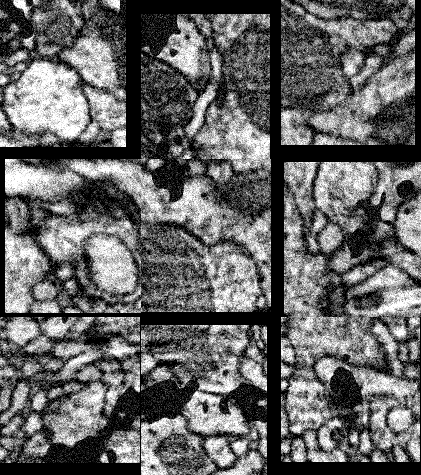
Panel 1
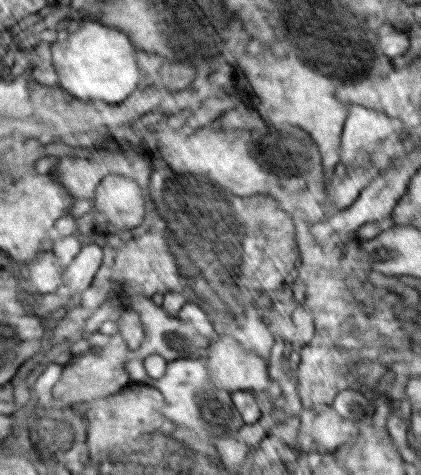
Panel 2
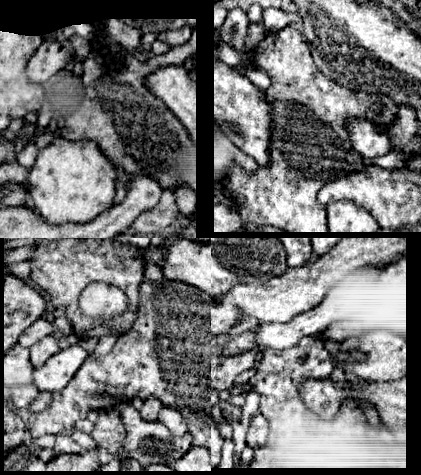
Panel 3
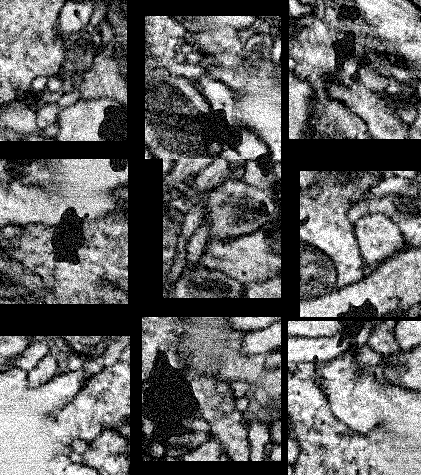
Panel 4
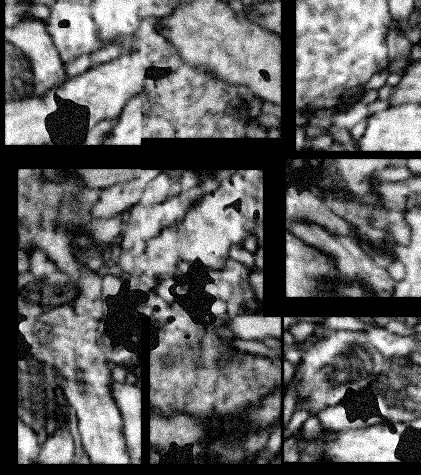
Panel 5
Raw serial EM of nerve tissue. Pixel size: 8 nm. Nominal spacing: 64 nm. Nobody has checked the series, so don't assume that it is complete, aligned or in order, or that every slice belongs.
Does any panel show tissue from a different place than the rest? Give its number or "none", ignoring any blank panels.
none

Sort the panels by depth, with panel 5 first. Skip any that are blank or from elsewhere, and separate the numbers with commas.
5, 4, 3, 2, 1

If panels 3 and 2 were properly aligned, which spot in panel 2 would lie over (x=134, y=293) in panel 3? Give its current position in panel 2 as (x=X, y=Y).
(x=144, y=187)

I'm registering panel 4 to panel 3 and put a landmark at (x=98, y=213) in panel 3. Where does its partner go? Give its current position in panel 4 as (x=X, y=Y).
(x=117, y=179)

